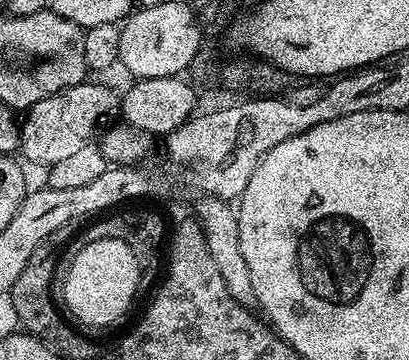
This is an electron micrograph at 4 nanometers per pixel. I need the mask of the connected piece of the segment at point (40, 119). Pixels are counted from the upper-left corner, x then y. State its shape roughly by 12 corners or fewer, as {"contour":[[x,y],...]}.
{"contour":[[83,81],[27,108],[21,155],[49,167],[119,110],[106,85]]}

